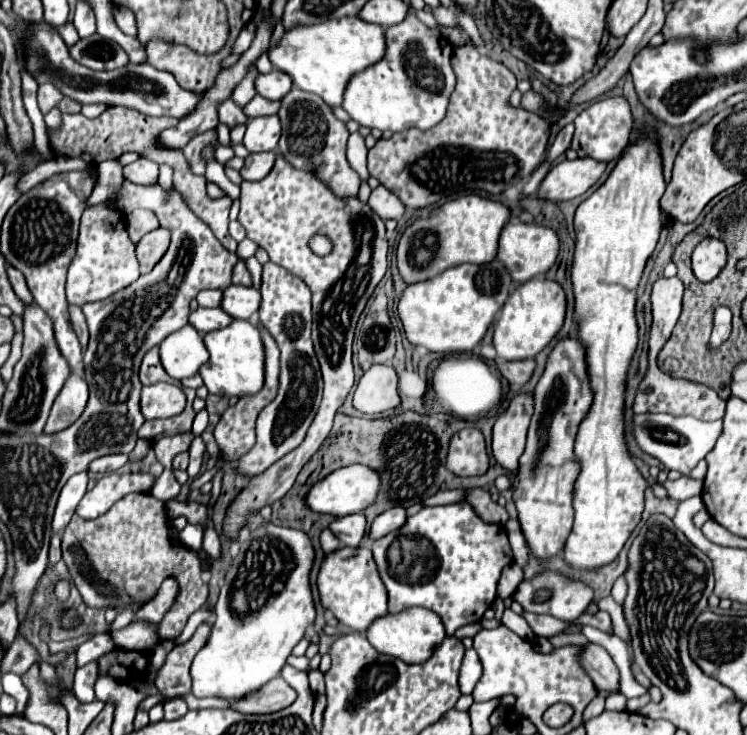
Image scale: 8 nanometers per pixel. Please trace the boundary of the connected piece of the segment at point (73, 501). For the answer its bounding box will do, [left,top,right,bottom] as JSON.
[52,473,88,531]

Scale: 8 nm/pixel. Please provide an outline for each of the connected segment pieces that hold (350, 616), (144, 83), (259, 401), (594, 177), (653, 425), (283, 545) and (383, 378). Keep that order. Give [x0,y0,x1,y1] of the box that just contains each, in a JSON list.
[[316,545,388,631],[26,23,202,119],[214,321,280,461],[538,157,606,201],[632,413,722,475],[192,525,316,699],[354,365,400,415]]

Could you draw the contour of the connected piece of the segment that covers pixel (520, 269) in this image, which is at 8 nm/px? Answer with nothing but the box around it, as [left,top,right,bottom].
[496,221,558,283]

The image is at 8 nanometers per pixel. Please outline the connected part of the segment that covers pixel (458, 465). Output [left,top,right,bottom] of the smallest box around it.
[446,427,490,477]

